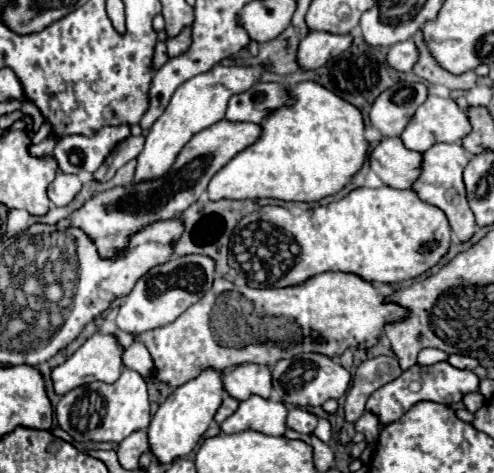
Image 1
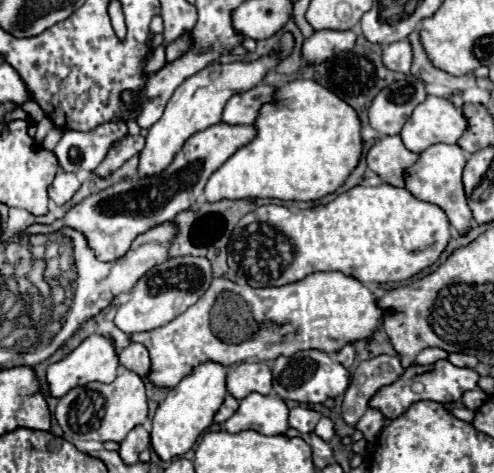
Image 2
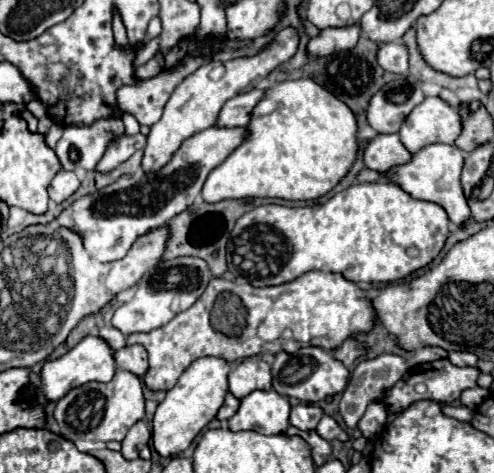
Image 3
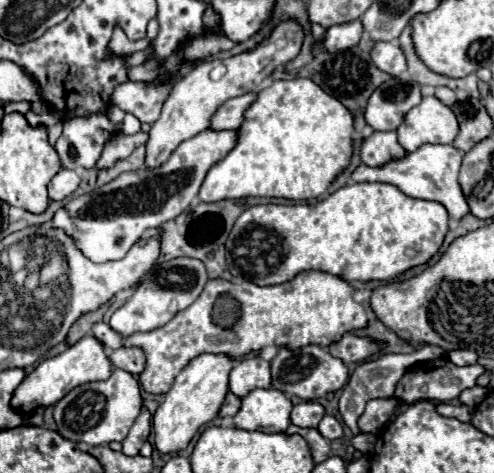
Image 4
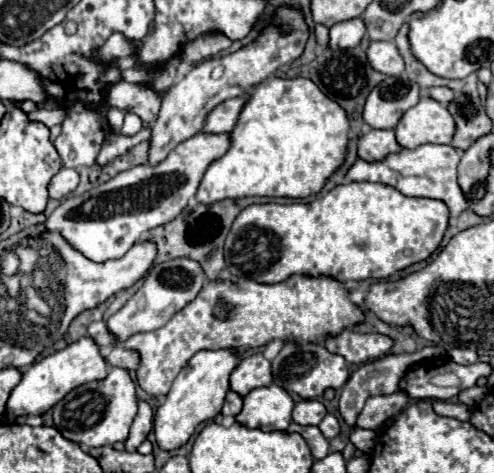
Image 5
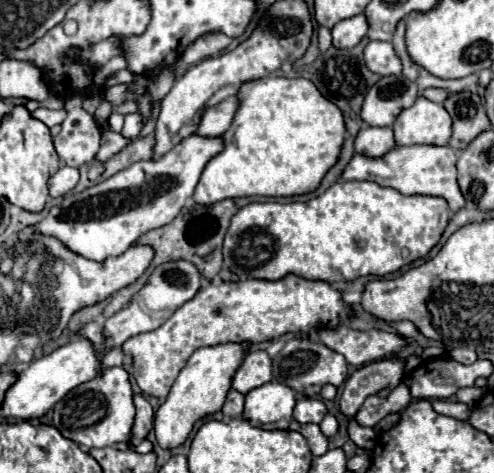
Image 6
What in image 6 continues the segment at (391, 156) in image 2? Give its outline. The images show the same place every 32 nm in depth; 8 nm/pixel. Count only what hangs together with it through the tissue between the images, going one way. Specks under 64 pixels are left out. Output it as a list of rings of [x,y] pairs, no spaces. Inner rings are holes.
[[[364,128],[356,136],[356,152],[368,158],[380,158],[396,148],[392,128]]]

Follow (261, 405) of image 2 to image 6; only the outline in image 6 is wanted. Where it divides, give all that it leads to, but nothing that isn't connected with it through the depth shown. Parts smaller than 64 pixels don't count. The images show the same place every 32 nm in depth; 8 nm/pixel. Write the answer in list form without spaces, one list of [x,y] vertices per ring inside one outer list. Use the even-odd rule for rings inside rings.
[[[268,382],[246,394],[242,420],[260,428],[272,428],[276,424],[276,430],[286,430],[292,420],[294,404],[294,392],[288,386]]]

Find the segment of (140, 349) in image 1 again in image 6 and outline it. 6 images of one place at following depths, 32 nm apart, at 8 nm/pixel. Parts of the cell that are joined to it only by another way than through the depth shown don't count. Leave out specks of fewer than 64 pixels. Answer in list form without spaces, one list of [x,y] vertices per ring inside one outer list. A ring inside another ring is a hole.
[[[112,348],[106,356],[102,356],[102,364],[104,366],[124,366],[126,354],[122,348]]]

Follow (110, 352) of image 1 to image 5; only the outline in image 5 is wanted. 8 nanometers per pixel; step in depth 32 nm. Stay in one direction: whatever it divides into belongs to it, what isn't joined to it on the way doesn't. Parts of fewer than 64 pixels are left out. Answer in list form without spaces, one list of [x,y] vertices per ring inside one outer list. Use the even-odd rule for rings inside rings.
[[[84,336],[84,338],[68,344],[64,350],[34,362],[24,372],[20,384],[12,390],[12,394],[8,398],[8,412],[12,416],[44,414],[48,408],[52,408],[56,402],[60,402],[76,386],[92,382],[92,380],[104,380],[106,376],[108,376],[108,362],[100,354],[100,346],[90,336]]]

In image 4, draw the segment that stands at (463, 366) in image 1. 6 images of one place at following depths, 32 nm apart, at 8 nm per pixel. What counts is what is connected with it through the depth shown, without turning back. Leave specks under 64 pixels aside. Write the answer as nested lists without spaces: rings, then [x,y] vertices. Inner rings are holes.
[[[454,350],[454,352],[448,352],[448,358],[450,358],[450,362],[454,362],[456,366],[476,364],[476,360],[478,360],[476,352],[472,352],[472,350]]]

